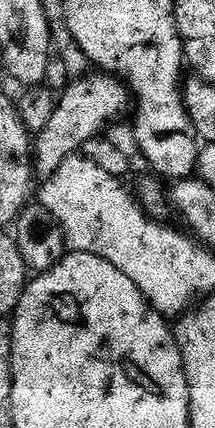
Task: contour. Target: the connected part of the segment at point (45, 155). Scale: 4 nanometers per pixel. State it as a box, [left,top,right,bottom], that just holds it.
[32,73,132,180]

